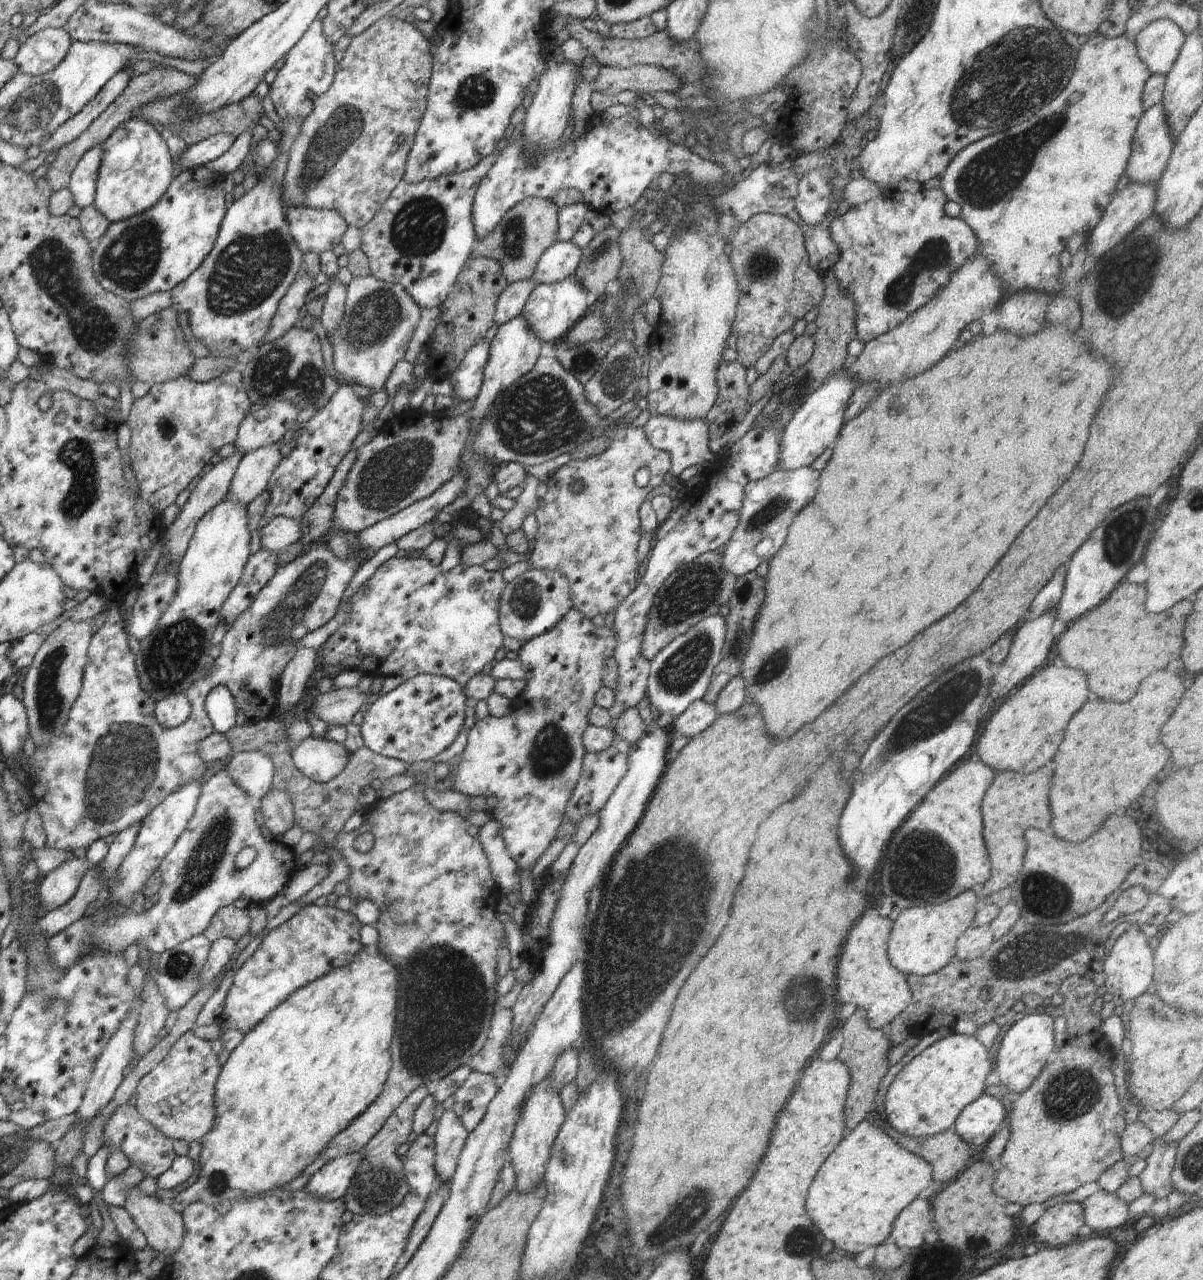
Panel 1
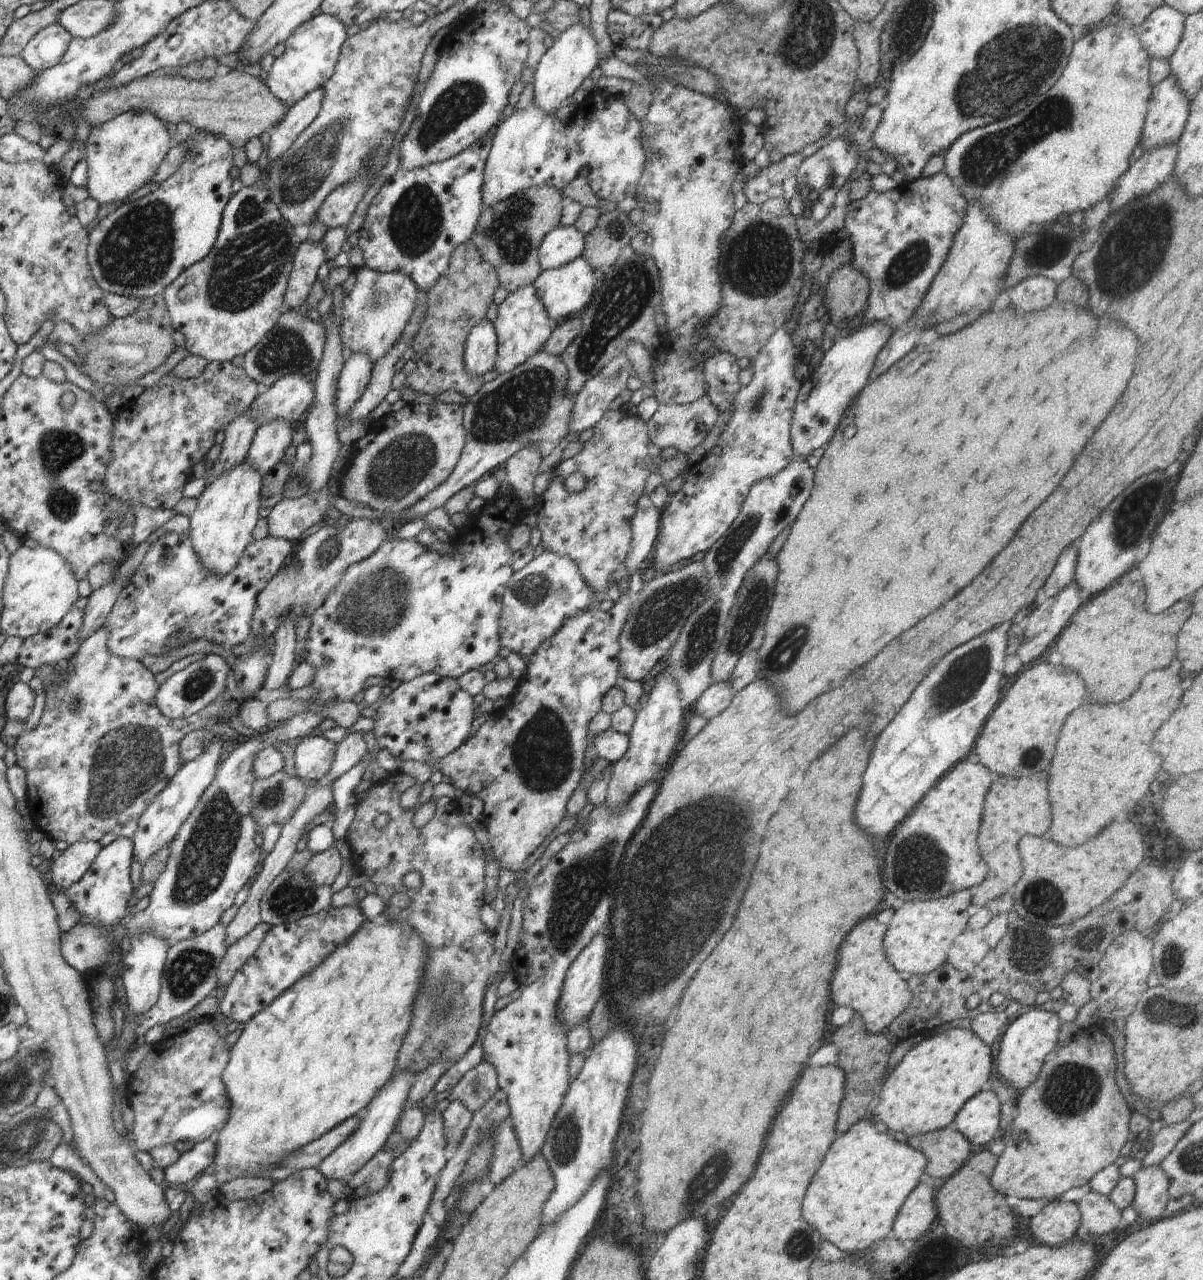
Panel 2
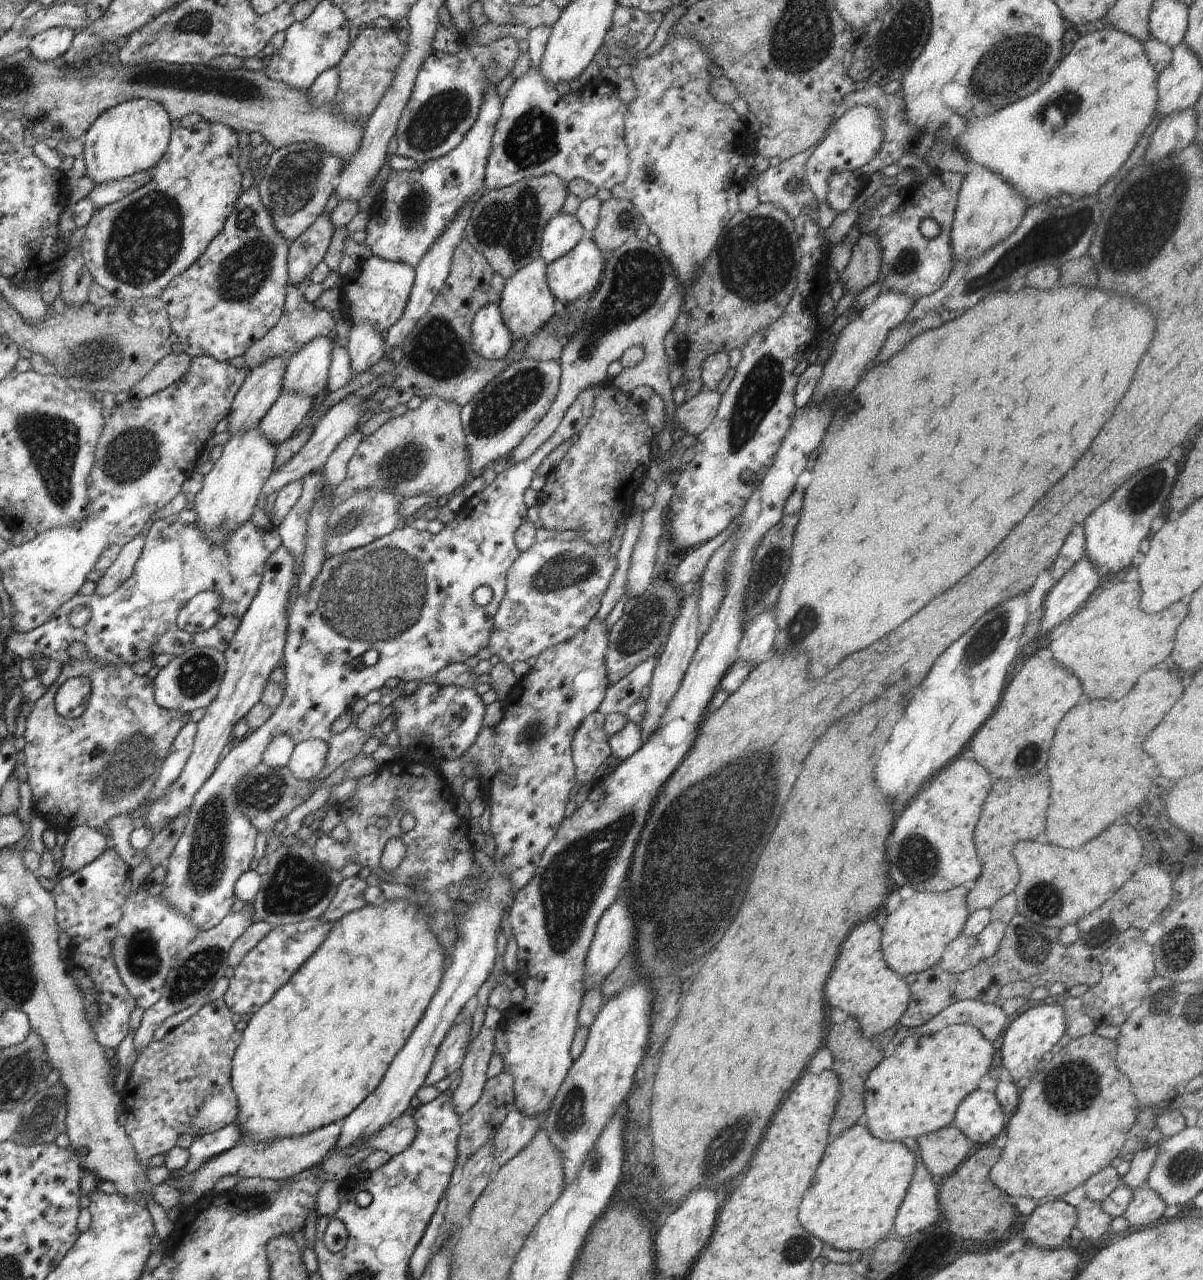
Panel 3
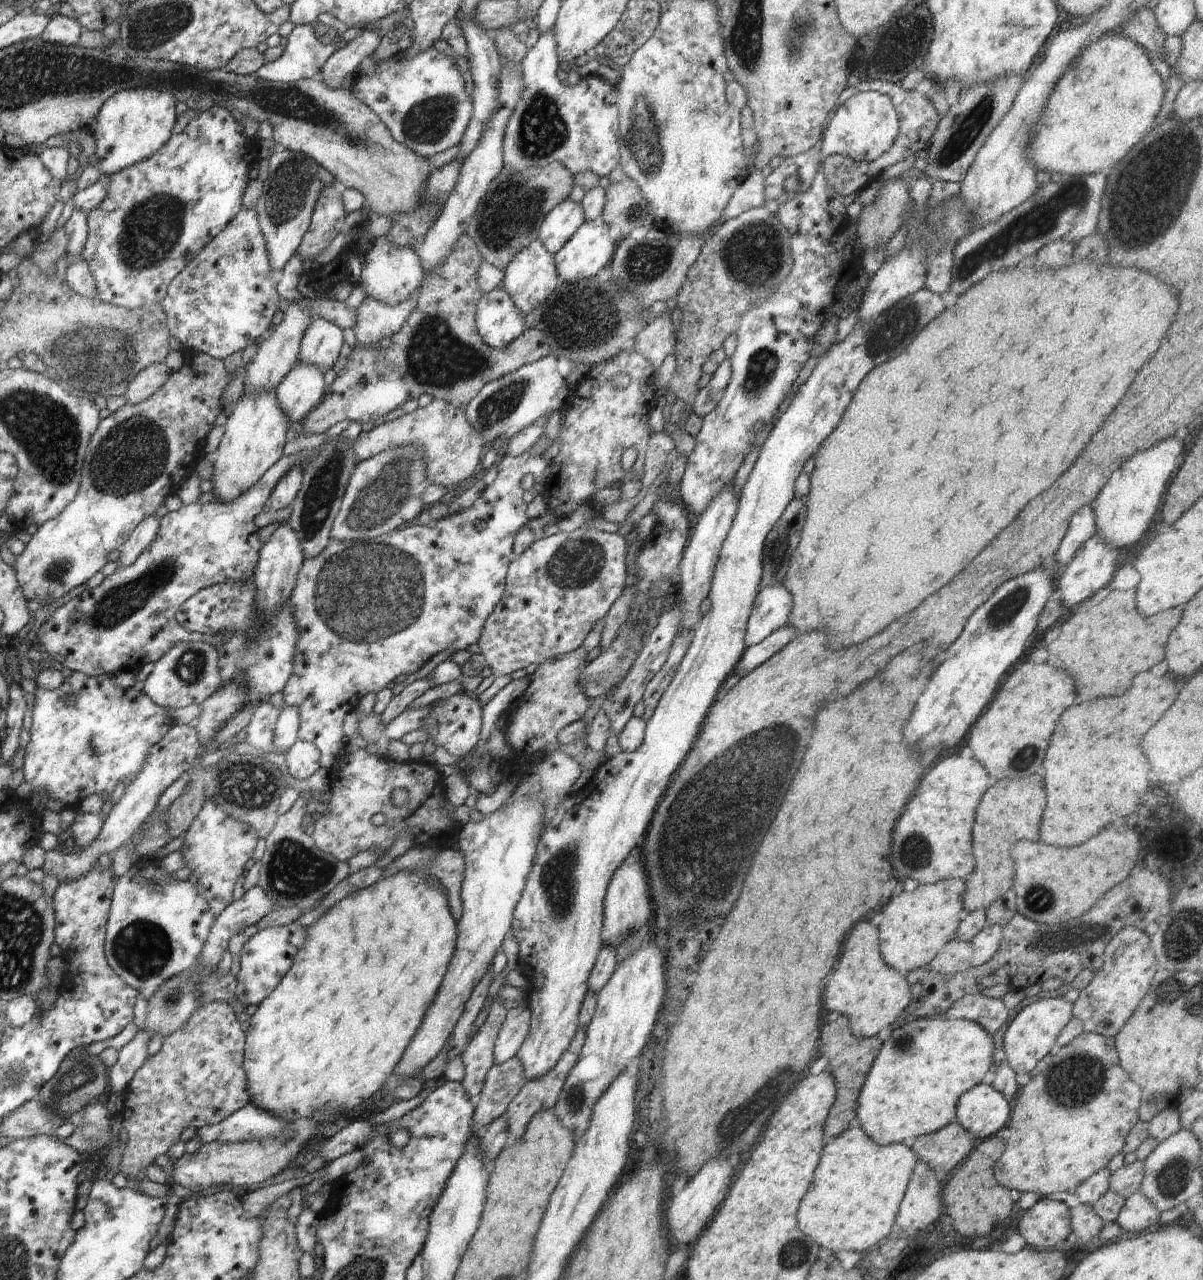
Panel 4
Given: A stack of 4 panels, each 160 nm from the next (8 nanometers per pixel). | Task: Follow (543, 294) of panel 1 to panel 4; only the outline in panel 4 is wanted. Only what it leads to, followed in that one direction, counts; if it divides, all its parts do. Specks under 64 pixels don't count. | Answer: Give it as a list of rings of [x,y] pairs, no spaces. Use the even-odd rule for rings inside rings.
[[[600,220],[586,221],[580,225],[576,234],[559,250],[554,257],[558,276],[564,283],[577,283],[592,280],[596,274],[612,260],[613,250],[616,248],[610,239],[610,225]]]

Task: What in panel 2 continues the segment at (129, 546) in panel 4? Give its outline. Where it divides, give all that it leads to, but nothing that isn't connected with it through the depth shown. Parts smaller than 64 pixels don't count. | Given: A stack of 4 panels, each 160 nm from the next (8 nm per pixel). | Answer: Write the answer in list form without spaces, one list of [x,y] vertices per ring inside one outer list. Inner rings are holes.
[[[114,577],[110,582],[90,594],[88,605],[84,609],[84,624],[78,630],[78,642],[82,643],[82,640],[86,640],[92,632],[102,629],[102,624],[106,622],[112,606],[118,600],[120,592],[124,590],[124,582],[128,584],[130,581],[130,578],[122,581]]]

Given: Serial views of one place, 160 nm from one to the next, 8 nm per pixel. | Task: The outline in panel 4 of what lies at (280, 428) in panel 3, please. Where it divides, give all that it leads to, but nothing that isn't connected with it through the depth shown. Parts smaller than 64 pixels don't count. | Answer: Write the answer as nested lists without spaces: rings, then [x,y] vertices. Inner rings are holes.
[[[300,363],[292,367],[286,378],[275,388],[280,410],[292,422],[298,422],[322,402],[329,389],[324,373],[316,366]]]

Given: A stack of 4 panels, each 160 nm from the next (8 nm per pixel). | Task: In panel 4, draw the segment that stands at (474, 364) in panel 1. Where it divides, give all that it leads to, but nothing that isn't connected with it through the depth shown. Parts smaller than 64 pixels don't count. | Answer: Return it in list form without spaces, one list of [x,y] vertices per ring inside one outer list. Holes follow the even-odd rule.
[[[504,288],[484,293],[477,302],[475,327],[484,344],[493,349],[504,348],[526,330],[523,314]]]

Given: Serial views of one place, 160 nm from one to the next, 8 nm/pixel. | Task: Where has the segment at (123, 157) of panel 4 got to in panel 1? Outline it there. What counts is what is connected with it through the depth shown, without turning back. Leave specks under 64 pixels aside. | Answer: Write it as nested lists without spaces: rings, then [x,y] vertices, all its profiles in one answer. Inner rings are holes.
[[[132,118],[122,123],[103,142],[103,162],[99,169],[95,203],[110,223],[117,223],[151,209],[171,185],[173,160],[162,136],[147,121]]]

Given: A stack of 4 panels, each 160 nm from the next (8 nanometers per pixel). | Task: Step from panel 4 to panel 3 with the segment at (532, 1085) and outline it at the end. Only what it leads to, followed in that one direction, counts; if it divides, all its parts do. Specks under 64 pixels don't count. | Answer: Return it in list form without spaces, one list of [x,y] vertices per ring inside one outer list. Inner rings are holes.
[[[516,1108],[506,1115],[492,1141],[493,1157],[500,1167],[519,1155],[534,1140],[546,1116],[547,1112],[539,1117],[530,1118]]]

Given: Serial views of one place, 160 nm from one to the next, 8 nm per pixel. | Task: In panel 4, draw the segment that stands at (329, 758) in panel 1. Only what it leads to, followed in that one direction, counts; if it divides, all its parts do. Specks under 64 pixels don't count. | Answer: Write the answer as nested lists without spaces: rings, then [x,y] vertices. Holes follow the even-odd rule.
[[[298,739],[285,756],[289,774],[294,781],[306,780],[320,770],[321,754],[312,742]]]

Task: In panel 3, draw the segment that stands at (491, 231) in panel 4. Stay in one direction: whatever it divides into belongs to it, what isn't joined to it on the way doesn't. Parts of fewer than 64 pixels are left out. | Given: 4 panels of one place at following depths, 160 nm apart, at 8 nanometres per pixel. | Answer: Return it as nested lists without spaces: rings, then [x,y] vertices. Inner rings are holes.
[[[555,174],[540,178],[524,179],[503,189],[495,191],[484,190],[471,210],[463,238],[488,261],[491,269],[502,278],[509,279],[521,268],[541,258],[540,241],[544,227],[552,217],[562,212],[563,204],[568,196],[566,182]]]

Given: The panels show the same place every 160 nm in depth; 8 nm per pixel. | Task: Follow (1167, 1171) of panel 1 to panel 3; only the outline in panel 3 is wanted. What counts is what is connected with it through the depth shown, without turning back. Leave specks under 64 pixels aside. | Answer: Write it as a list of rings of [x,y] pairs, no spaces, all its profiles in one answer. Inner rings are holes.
[[[1146,1182],[1131,1189],[1132,1198],[1123,1217],[1134,1226],[1145,1228],[1164,1219],[1167,1207],[1163,1198]]]

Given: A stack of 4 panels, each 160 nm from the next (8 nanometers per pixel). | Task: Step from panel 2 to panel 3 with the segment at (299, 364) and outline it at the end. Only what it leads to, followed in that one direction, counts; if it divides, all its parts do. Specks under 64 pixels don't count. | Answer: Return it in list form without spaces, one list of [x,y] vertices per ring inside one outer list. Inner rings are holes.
[[[288,286],[287,299],[284,303],[283,313],[280,315],[276,326],[273,326],[258,342],[255,342],[243,354],[248,368],[256,368],[264,364],[269,358],[281,357],[288,361],[304,345],[318,337],[332,336],[335,334],[336,320],[327,310],[317,309],[311,302],[304,299],[302,287]]]

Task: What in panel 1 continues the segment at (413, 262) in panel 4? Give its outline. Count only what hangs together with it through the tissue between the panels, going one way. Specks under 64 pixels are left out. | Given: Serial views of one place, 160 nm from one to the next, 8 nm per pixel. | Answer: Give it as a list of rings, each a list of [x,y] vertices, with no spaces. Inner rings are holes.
[[[371,274],[354,277],[347,285],[347,301],[342,322],[330,336],[327,334],[332,346],[334,370],[340,372],[340,377],[336,379],[340,386],[354,383],[366,386],[372,392],[382,390],[394,367],[404,358],[420,317],[421,308],[401,284],[381,281]]]

